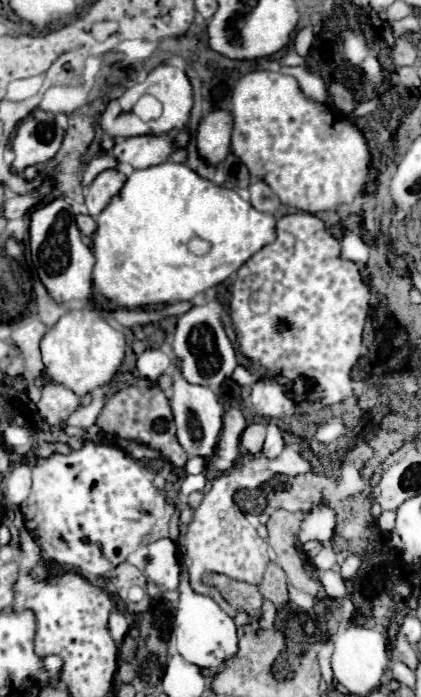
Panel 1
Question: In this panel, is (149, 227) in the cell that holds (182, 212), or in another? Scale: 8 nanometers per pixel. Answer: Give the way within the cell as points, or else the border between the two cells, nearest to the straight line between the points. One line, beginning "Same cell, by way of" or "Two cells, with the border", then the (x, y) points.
Same cell, by way of (166, 217)

